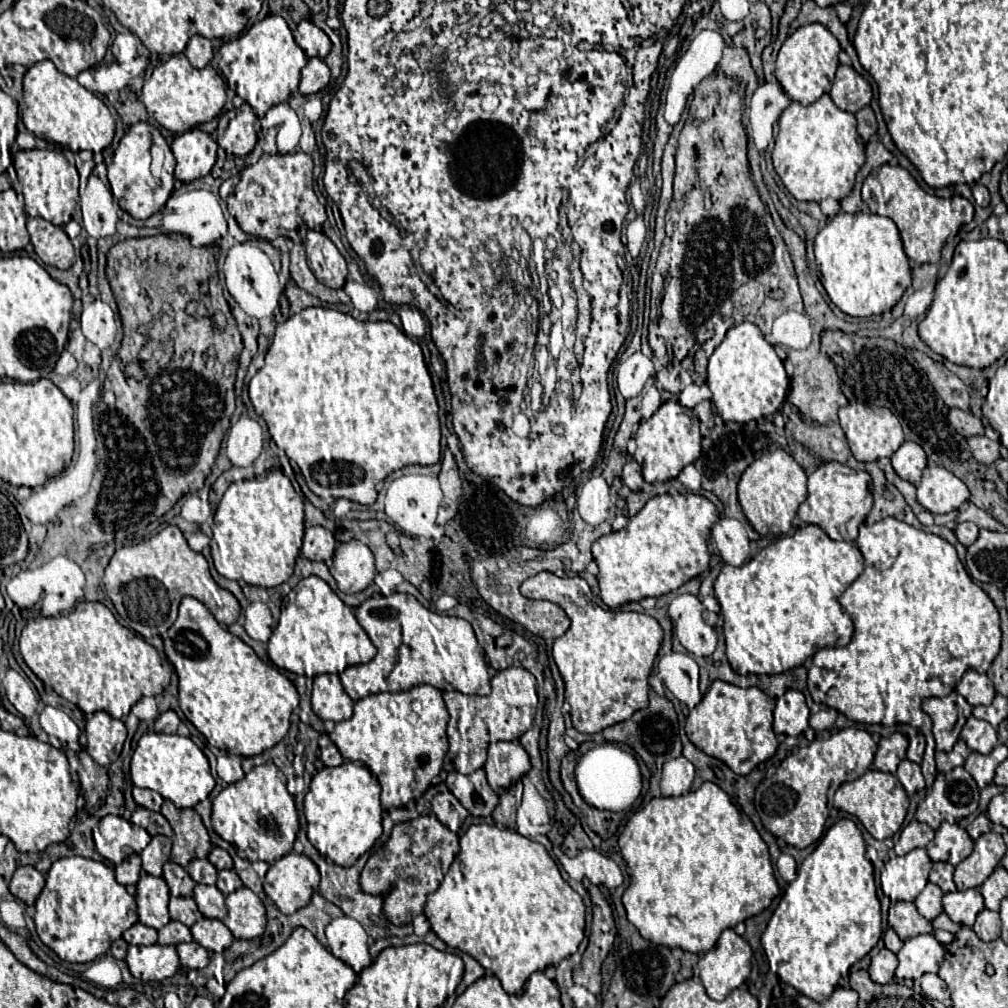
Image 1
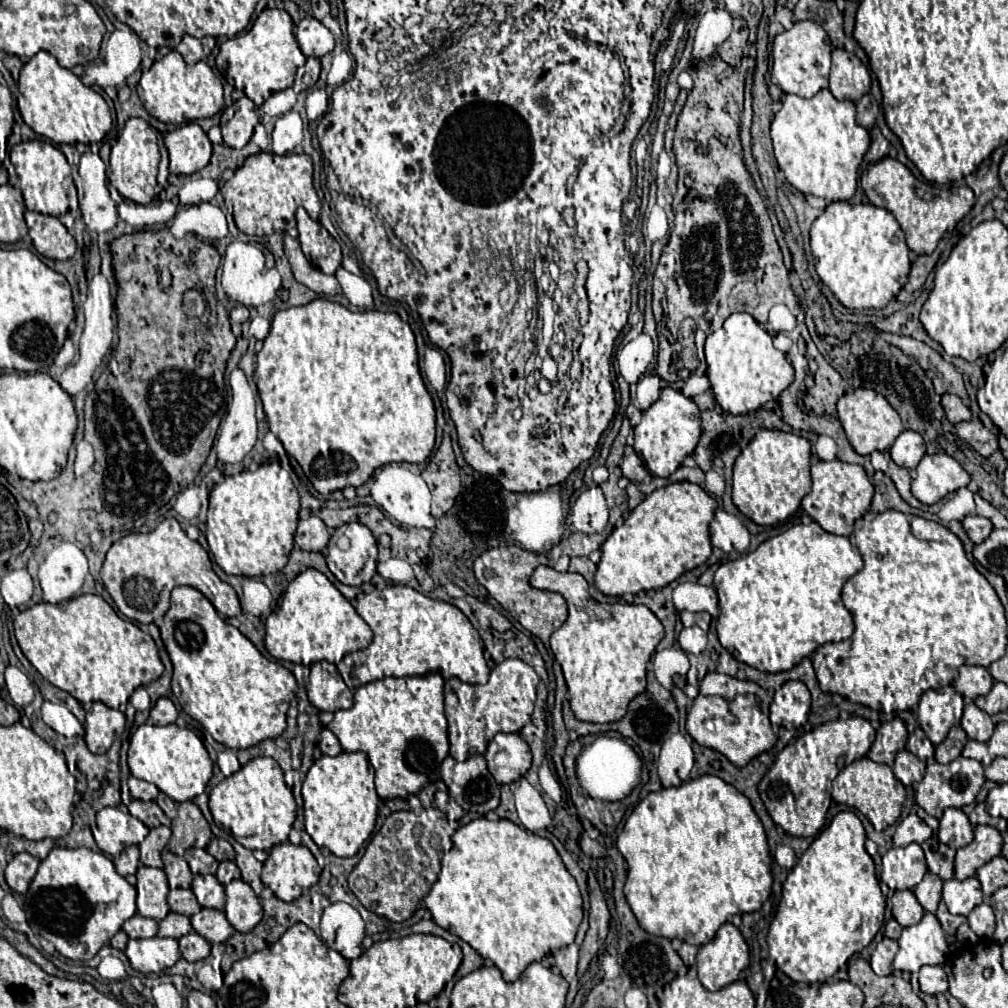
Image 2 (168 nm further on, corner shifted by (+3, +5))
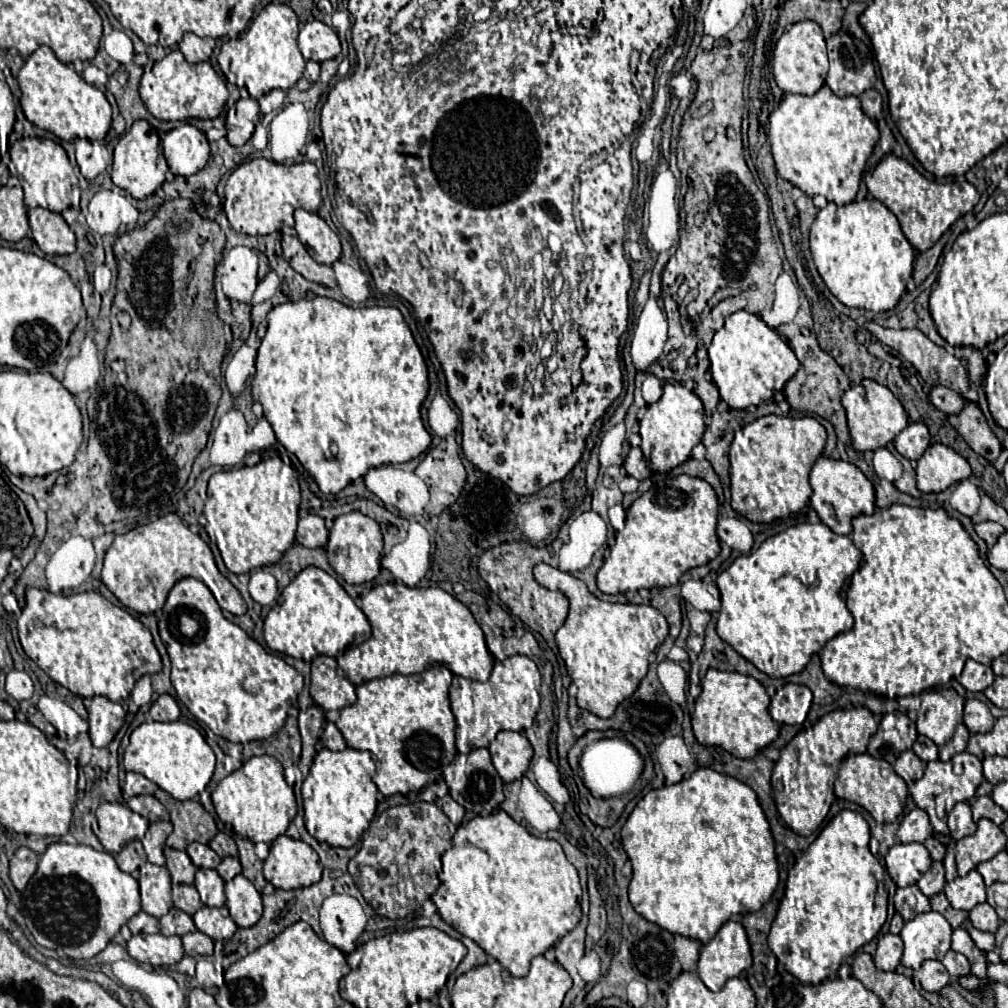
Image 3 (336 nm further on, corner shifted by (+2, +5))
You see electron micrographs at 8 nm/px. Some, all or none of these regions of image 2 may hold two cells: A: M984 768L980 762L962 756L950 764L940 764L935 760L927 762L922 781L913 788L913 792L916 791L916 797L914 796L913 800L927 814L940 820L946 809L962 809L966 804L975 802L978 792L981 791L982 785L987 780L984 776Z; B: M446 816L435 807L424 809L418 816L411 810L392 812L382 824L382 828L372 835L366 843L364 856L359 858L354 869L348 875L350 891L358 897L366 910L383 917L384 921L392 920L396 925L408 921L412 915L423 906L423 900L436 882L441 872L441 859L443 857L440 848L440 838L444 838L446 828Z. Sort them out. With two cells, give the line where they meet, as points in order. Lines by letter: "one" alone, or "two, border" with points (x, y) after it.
A: one
B: one

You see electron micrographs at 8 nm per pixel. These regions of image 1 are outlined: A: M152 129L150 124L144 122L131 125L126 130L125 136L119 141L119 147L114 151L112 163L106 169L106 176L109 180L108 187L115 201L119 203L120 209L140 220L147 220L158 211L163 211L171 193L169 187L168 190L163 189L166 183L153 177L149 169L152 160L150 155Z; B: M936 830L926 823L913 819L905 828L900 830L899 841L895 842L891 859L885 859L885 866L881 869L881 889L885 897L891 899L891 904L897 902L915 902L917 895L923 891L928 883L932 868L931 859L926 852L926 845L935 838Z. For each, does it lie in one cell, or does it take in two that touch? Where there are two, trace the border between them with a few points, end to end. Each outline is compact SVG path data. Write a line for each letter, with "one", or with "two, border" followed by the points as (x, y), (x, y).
A: one
B: two, border (925, 848), (912, 848), (901, 855), (892, 854)

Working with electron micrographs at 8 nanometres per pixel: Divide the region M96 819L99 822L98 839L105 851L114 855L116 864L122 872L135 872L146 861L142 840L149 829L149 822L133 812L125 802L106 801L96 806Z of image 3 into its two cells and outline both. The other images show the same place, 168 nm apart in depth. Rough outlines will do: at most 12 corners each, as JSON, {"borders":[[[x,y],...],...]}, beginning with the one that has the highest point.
{"borders":[[[125,802],[96,806],[99,842],[111,855],[142,841],[150,824]],[[133,840],[118,854],[122,872],[135,872],[146,861],[142,841]]]}

